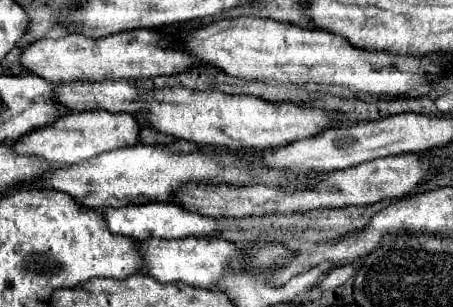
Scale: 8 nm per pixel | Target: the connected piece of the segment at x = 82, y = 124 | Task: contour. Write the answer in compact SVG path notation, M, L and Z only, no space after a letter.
M104 109L68 113L68 117L60 117L60 121L36 129L36 133L28 133L16 141L16 153L36 153L52 165L72 165L118 147L136 145L140 129L142 125L138 125L138 119L130 113L110 113Z

